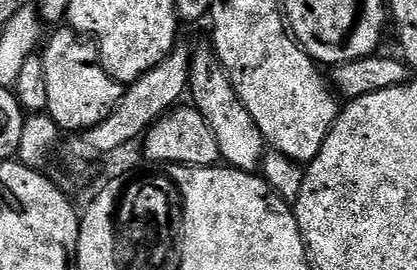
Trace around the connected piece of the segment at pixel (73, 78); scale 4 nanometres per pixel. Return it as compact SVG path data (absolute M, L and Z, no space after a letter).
M68 26L58 27L54 32L57 33L50 40L48 37L44 41L43 51L40 53L43 74L47 74L47 115L56 122L58 129L65 131L66 128L69 134L84 132L86 128L95 127L103 122L103 118L107 118L107 114L111 114L111 110L119 102L123 85L106 74L96 47L88 39L82 38Z

